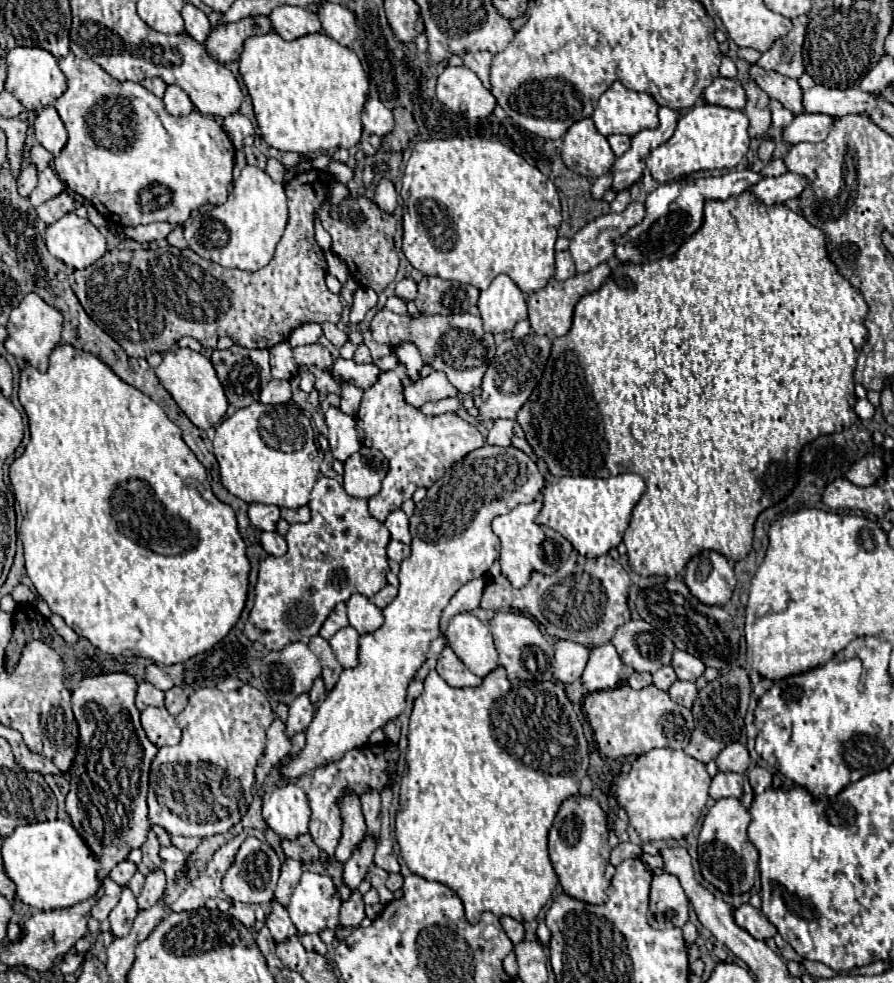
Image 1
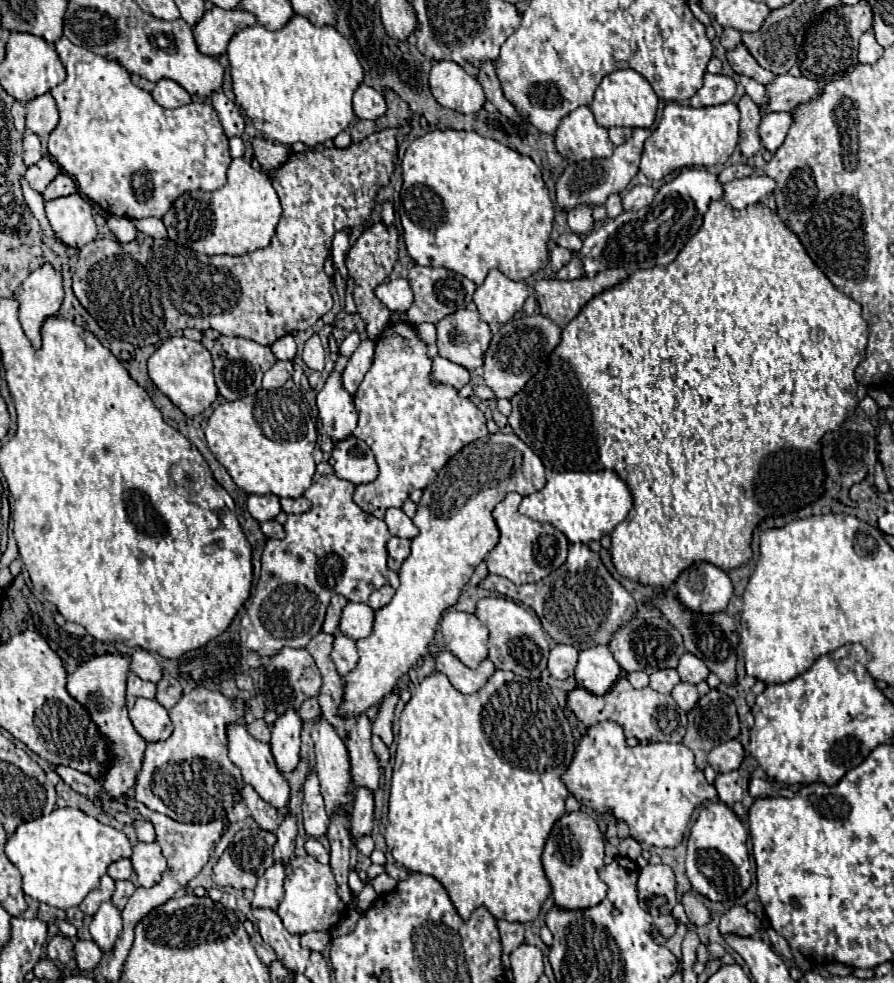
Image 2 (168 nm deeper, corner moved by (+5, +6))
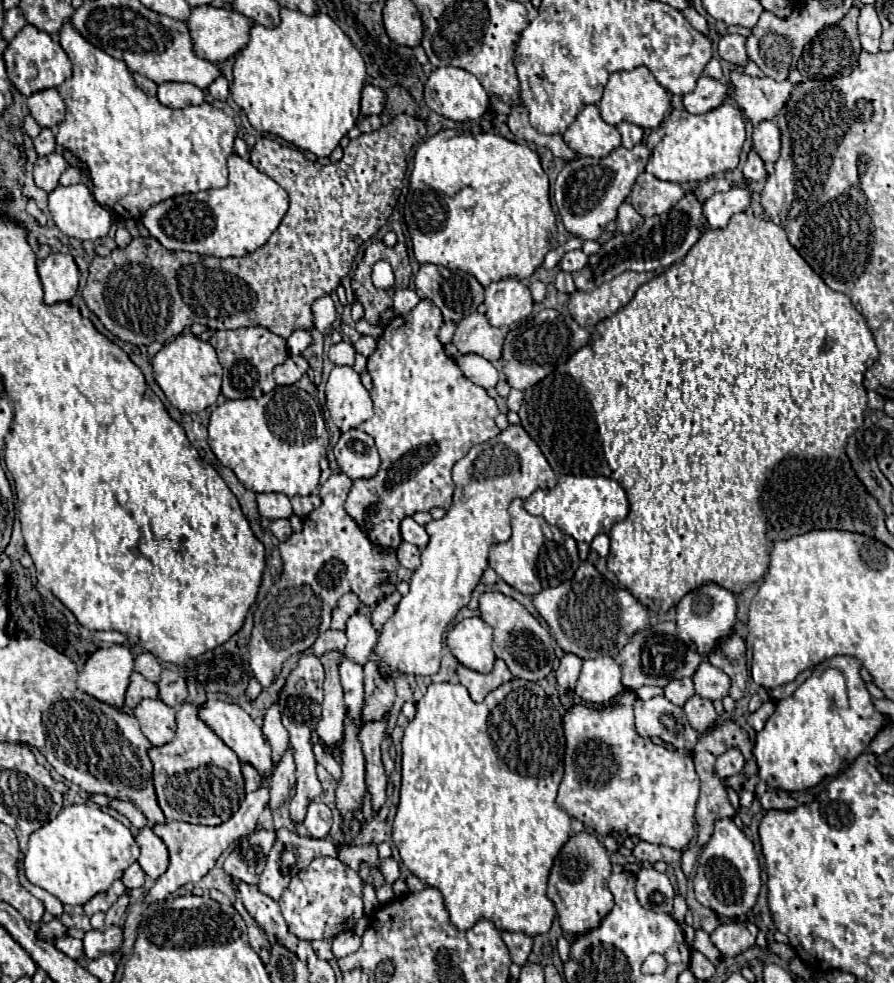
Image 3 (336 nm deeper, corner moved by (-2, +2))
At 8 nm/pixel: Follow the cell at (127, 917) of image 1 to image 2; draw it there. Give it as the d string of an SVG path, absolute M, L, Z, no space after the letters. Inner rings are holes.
M113 902L101 904L89 924L89 932L101 948L101 952L109 954L121 932L121 910L113 908Z

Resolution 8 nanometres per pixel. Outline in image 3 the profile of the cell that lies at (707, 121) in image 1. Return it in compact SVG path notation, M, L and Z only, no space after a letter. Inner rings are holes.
M724 102L700 116L686 110L672 110L668 122L650 134L646 144L652 150L646 172L658 180L676 184L706 180L708 176L734 170L738 166L738 156L744 144L742 110L730 102Z

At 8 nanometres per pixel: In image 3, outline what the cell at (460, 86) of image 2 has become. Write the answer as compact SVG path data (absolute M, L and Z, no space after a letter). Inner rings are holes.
M454 66L436 68L430 74L430 78L424 86L424 100L434 112L438 112L438 114L442 114L450 120L456 120L456 122L466 122L466 120L480 118L488 110L488 104L490 104L488 102L488 92L482 88L478 78L470 72L466 72L462 68L454 68Z

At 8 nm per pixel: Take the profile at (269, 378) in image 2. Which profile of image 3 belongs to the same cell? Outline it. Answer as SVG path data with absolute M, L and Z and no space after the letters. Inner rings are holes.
M290 356L284 364L274 368L274 380L280 386L290 386L294 382L298 382L308 370L308 362L302 356Z

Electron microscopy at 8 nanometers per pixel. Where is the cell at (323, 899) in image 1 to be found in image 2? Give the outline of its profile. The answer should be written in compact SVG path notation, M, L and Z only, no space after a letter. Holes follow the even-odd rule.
M313 856L293 858L285 878L285 896L277 908L283 926L293 934L307 934L313 930L329 932L345 914L345 904L337 894L337 882L331 866L317 862Z

